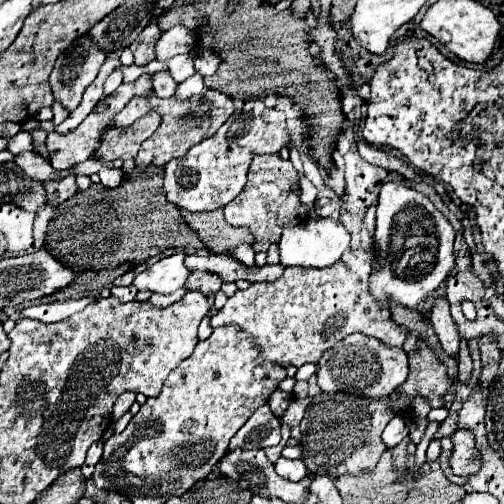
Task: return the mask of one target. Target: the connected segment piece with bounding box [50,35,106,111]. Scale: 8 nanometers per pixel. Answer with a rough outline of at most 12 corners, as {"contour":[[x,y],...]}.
{"contour":[[82,35],[50,75],[54,99],[74,111],[106,53]]}

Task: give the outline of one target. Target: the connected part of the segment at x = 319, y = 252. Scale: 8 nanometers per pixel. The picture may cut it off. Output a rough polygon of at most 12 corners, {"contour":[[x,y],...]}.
{"contour":[[340,221],[284,229],[284,267],[330,267],[350,247]]}

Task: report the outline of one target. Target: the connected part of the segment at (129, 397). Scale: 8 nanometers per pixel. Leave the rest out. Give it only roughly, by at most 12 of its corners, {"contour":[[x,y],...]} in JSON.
{"contour":[[122,393],[116,399],[112,417],[130,411],[136,395]]}

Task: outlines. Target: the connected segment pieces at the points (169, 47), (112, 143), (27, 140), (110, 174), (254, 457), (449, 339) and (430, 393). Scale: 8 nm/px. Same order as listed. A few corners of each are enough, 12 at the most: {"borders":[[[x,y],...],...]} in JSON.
{"borders":[[[172,27],[156,44],[156,59],[189,54],[198,37],[188,27]],[[148,113],[126,129],[104,133],[96,157],[136,157],[142,141],[160,127]],[[20,131],[8,141],[10,153],[34,149],[28,131]],[[102,167],[98,172],[101,184],[111,189],[123,179],[121,169]],[[232,449],[218,469],[254,495],[300,503],[310,479],[282,479],[262,449]],[[446,297],[434,301],[430,321],[442,349],[458,355],[458,327]],[[424,341],[410,353],[410,375],[396,389],[444,407],[452,379]]]}

